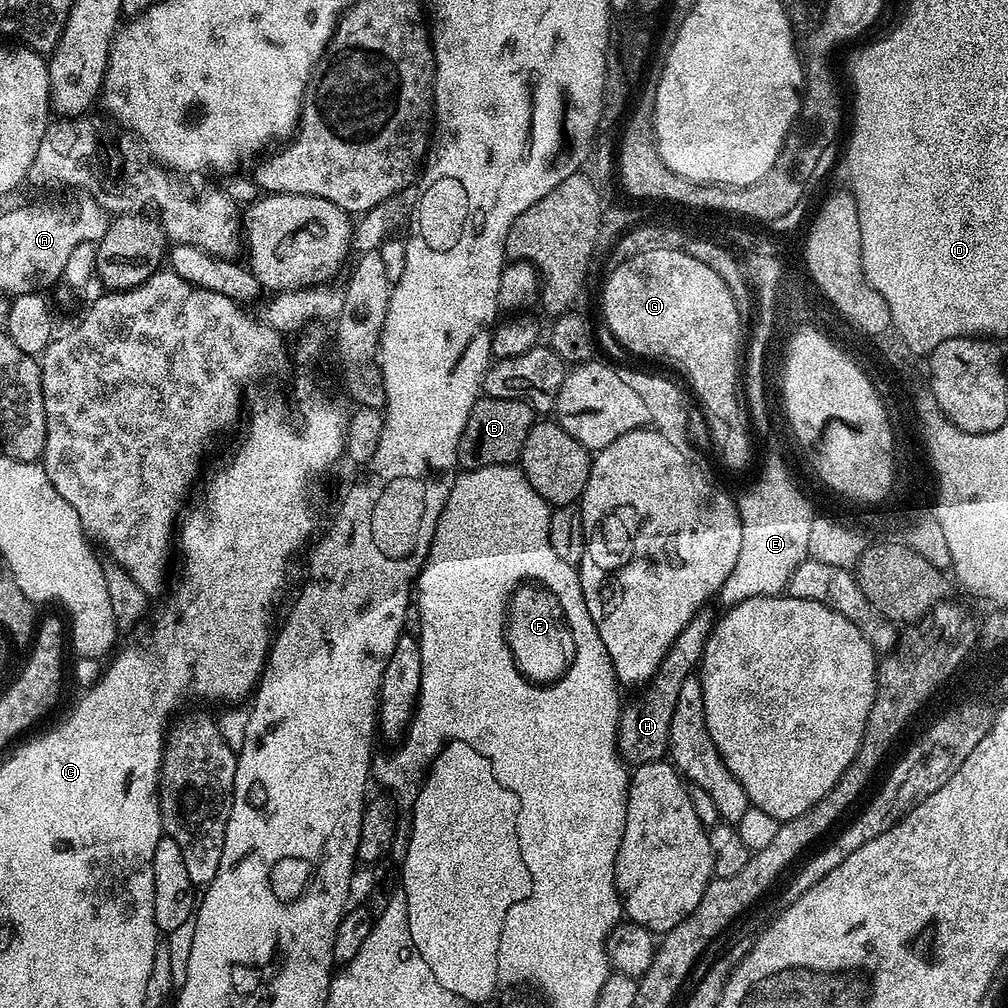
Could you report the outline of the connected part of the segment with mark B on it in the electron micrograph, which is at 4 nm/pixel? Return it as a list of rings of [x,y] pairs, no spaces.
[[[489,396],[477,400],[470,410],[470,418],[466,418],[466,426],[462,430],[462,438],[456,451],[459,467],[467,470],[482,466],[516,464],[520,459],[522,442],[526,442],[526,434],[530,434],[533,423],[532,407],[526,402]]]

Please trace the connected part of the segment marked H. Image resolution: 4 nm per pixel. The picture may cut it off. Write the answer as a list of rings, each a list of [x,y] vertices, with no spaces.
[[[705,606],[694,614],[694,618],[688,623],[686,630],[682,630],[682,634],[678,634],[678,638],[666,654],[666,658],[662,658],[655,676],[643,689],[643,692],[645,691],[644,697],[641,700],[634,701],[629,708],[627,705],[621,711],[620,727],[616,733],[616,749],[620,752],[620,759],[625,764],[635,766],[665,759],[668,743],[670,742],[670,718],[674,718],[674,706],[678,703],[678,690],[682,690],[682,682],[686,682],[686,678],[697,671],[700,659],[704,656],[704,644],[708,641],[710,633],[712,633],[712,625],[718,619],[717,613],[712,613],[710,609],[711,607]]]

